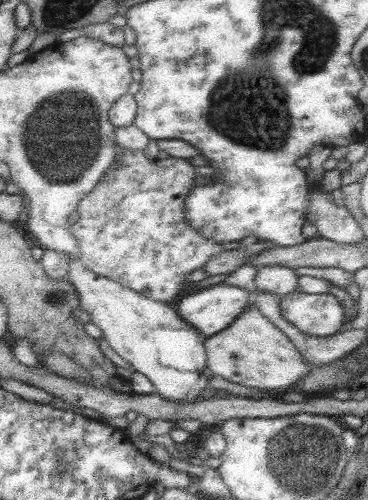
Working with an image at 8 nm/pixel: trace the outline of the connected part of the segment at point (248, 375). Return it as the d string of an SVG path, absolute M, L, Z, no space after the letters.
M253 302L223 330L206 337L203 346L208 374L265 392L284 390L287 386L292 386L313 367L301 358L301 354L289 342L289 338L256 310Z

